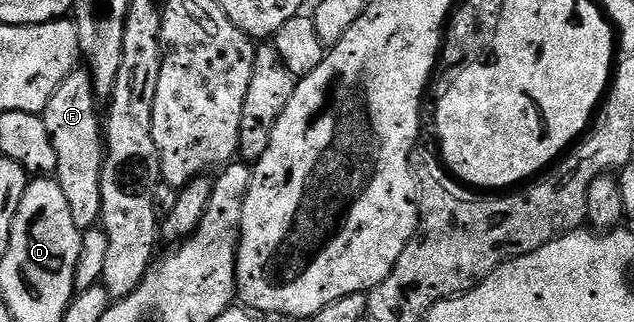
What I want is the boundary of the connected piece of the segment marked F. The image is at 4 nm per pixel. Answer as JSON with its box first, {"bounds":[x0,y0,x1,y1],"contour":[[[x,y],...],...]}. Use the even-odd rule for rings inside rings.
{"bounds":[43,67,103,230],"contour":[[[85,67],[71,70],[47,103],[43,116],[51,143],[55,143],[57,172],[55,180],[67,195],[71,219],[79,230],[94,228],[101,219],[101,166],[103,164],[103,121],[97,118],[99,100],[93,90],[92,75]]]}

